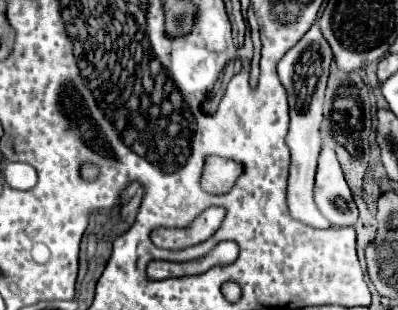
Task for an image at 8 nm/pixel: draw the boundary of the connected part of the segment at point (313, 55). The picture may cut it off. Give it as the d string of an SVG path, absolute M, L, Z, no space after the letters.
M314 24L300 42L286 52L286 56L278 62L278 76L288 92L290 102L290 132L286 138L286 144L292 154L292 166L290 166L290 178L288 178L288 210L290 216L294 216L300 222L306 222L308 226L320 226L330 228L330 222L318 212L312 190L314 190L314 176L316 176L316 164L322 150L320 142L320 122L322 122L322 102L324 102L324 90L328 80L328 68L332 62L332 50L322 36L318 24Z

